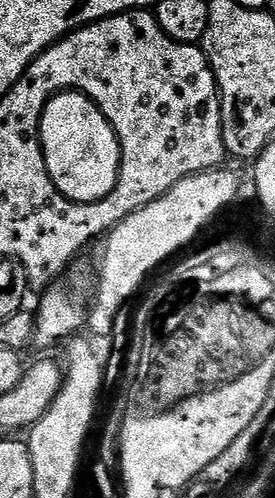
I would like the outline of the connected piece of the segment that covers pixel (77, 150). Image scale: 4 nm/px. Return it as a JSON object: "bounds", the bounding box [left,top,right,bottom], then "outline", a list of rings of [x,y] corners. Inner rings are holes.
{"bounds":[40,90,120,204],"outline":[[[75,90],[59,92],[48,99],[40,119],[40,145],[46,158],[48,176],[66,199],[79,204],[93,204],[114,190],[120,169],[120,143],[102,110],[98,110],[96,103],[84,93]]]}

